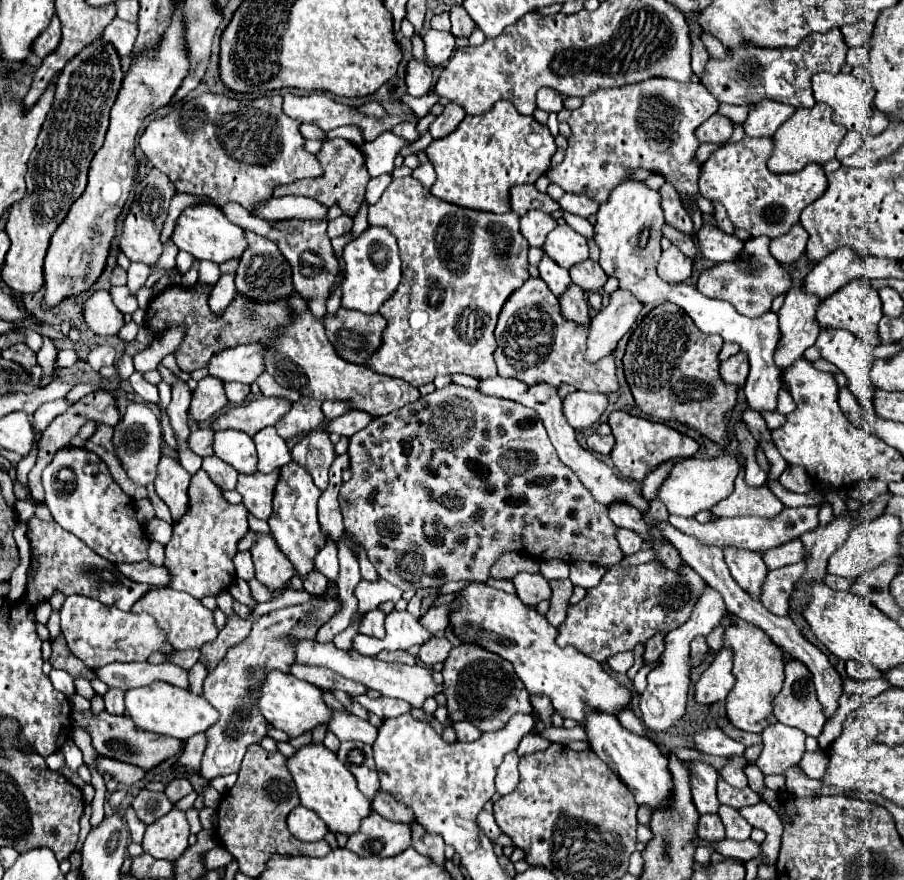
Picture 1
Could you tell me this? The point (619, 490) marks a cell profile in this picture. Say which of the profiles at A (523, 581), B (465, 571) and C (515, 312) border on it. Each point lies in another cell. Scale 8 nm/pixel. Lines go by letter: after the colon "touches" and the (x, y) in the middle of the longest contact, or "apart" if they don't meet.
A: apart
B: touches (550, 441)
C: touches (528, 383)

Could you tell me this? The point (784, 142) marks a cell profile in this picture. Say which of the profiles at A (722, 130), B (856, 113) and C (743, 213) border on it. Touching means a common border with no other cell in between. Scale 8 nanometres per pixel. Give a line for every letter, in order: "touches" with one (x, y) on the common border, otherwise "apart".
A: apart
B: touches (831, 115)
C: touches (788, 172)

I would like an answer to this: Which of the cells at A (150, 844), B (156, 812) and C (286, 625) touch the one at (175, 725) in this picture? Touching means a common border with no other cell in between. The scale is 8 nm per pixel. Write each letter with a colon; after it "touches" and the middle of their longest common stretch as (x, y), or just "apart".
A: apart
B: apart
C: touches (214, 709)

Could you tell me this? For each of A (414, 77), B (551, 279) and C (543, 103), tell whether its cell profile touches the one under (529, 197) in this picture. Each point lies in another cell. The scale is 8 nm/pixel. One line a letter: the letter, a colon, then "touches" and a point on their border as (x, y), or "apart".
A: apart
B: apart
C: apart

